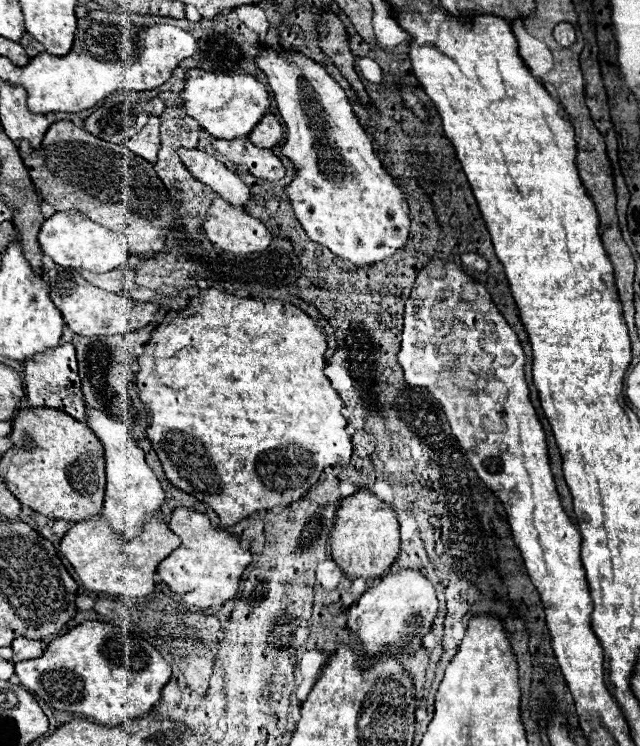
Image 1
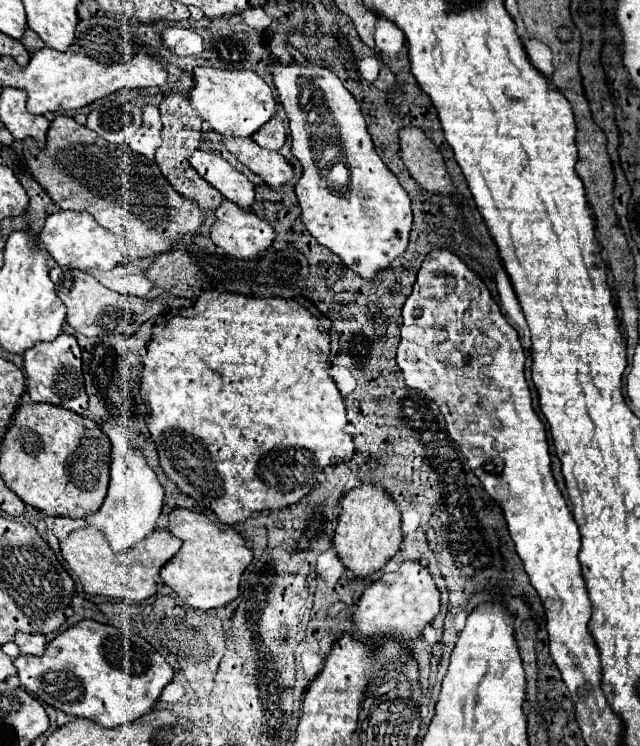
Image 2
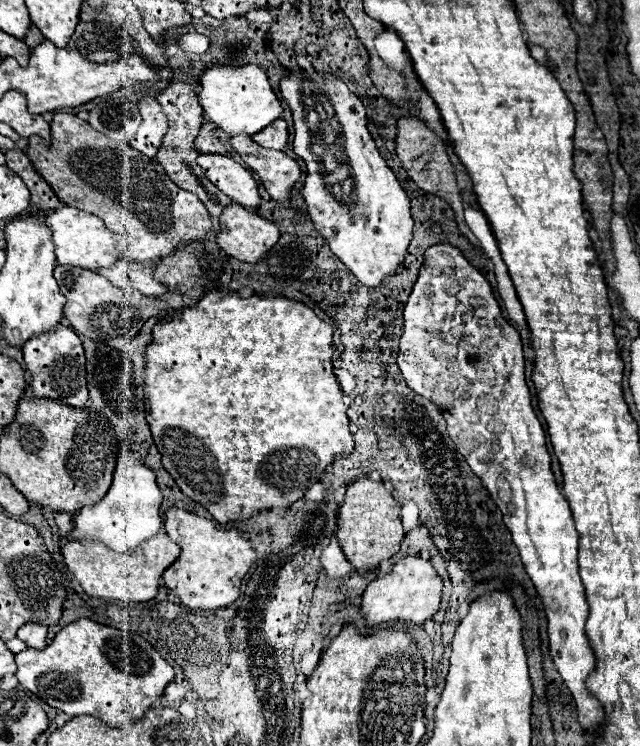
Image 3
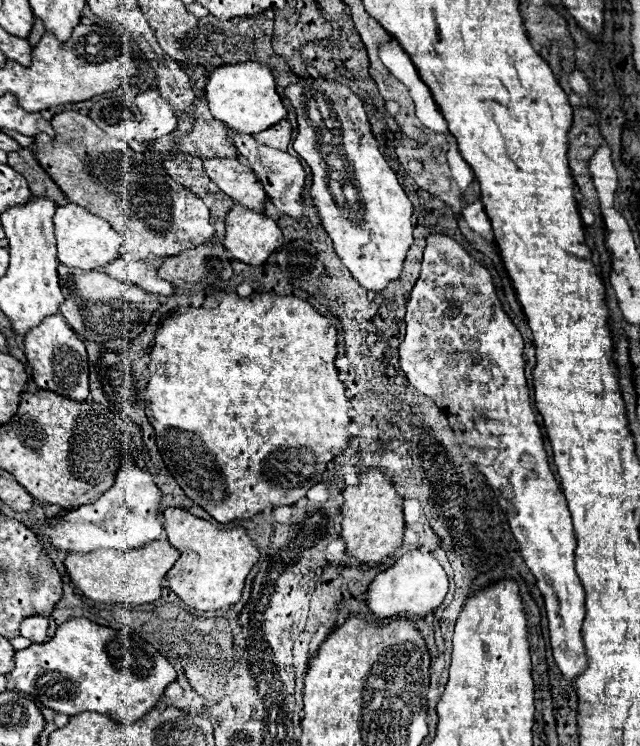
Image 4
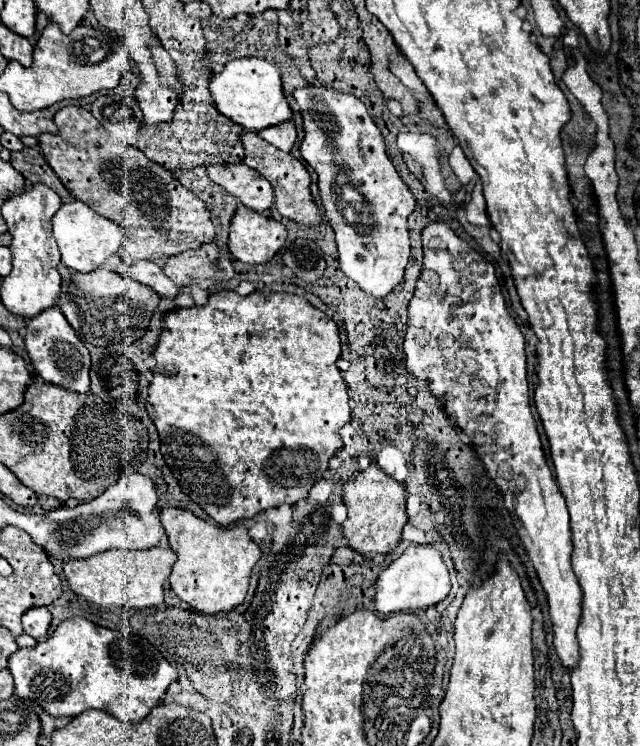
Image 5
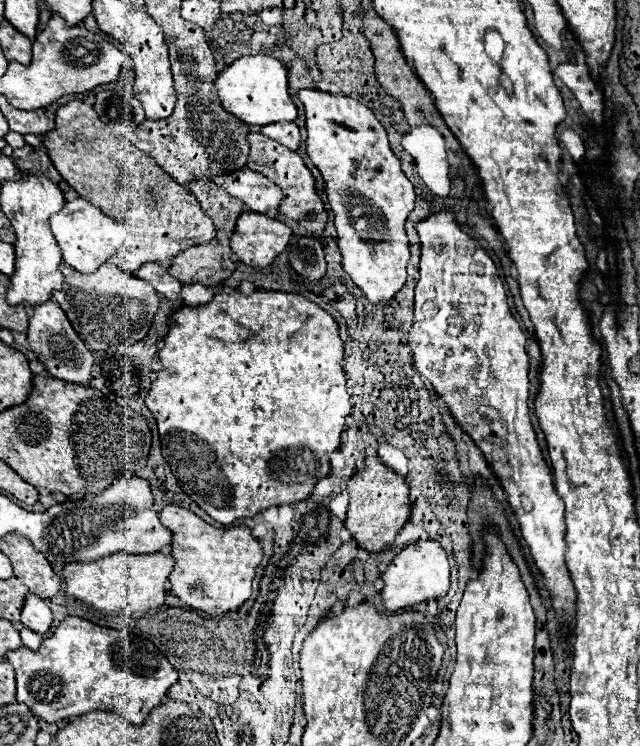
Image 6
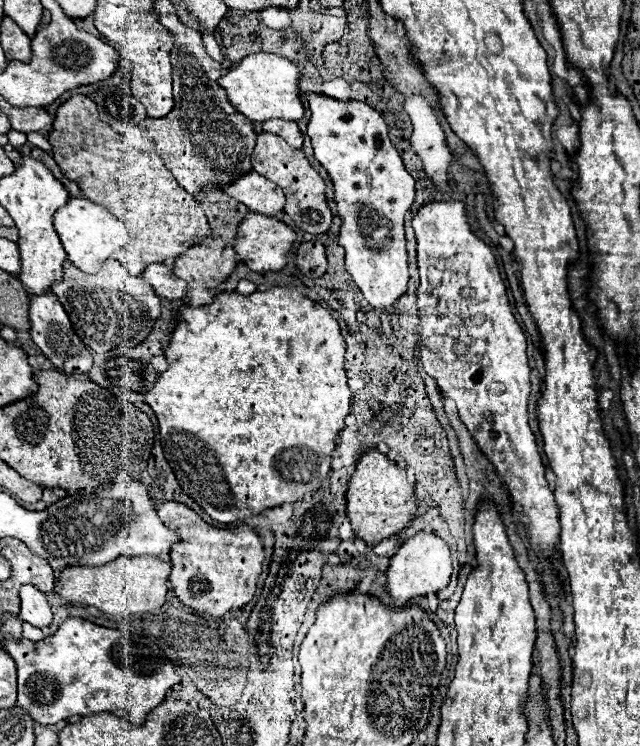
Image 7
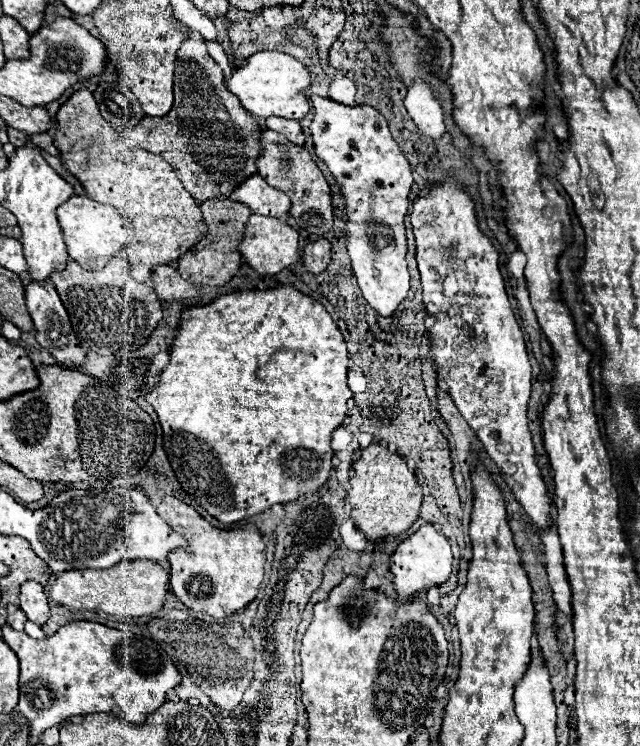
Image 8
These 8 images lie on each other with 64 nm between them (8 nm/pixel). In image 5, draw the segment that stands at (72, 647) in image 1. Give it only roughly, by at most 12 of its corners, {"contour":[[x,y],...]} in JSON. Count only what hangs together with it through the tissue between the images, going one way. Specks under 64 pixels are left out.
{"contour":[[80,616],[8,658],[54,718],[142,722],[178,672]]}

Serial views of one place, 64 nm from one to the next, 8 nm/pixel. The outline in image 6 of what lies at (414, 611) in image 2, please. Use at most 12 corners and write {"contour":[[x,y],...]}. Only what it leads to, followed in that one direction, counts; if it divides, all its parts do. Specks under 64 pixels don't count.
{"contour":[[416,540],[382,574],[384,608],[408,608],[450,588],[448,554]]}

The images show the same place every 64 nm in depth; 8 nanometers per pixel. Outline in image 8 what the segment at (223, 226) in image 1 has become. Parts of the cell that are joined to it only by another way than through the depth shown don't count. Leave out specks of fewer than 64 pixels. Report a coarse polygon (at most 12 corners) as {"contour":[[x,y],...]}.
{"contour":[[250,216],[240,252],[260,274],[300,260],[298,232]]}

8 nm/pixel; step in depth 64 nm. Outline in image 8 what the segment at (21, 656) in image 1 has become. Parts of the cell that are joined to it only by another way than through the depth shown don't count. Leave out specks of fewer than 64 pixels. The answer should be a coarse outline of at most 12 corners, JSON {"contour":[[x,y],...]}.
{"contour":[[42,584],[20,588],[20,608],[28,620],[42,626],[50,608]]}

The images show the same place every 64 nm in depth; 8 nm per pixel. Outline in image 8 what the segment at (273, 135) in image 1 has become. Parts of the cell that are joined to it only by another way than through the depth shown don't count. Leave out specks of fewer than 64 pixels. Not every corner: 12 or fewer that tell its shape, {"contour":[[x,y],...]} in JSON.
{"contour":[[268,118],[266,128],[282,132],[290,142],[304,146],[298,122]]}

